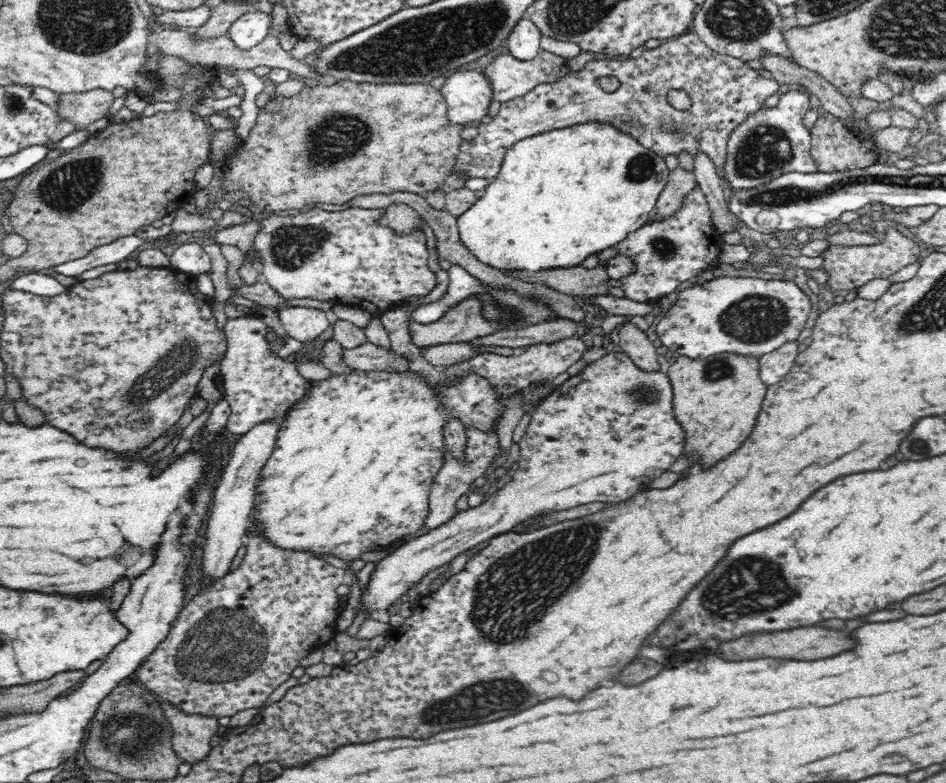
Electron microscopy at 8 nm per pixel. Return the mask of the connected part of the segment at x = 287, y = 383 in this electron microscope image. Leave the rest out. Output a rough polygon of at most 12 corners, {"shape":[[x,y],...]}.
{"shape":[[250,313],[228,320],[217,378],[243,435],[283,418],[309,380]]}

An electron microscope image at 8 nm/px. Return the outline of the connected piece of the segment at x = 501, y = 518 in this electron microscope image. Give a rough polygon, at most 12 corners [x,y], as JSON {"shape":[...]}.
{"shape":[[611,352],[553,388],[511,481],[382,558],[358,616],[684,454],[672,383]]}

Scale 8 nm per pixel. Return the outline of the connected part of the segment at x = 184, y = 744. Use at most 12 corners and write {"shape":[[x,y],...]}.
{"shape":[[160,698],[175,754],[206,758],[218,717],[188,713]]}

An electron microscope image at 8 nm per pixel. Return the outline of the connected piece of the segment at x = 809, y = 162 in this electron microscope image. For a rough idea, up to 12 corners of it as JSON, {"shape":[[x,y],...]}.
{"shape":[[792,84],[730,131],[728,190],[817,171],[802,121],[809,95]]}

